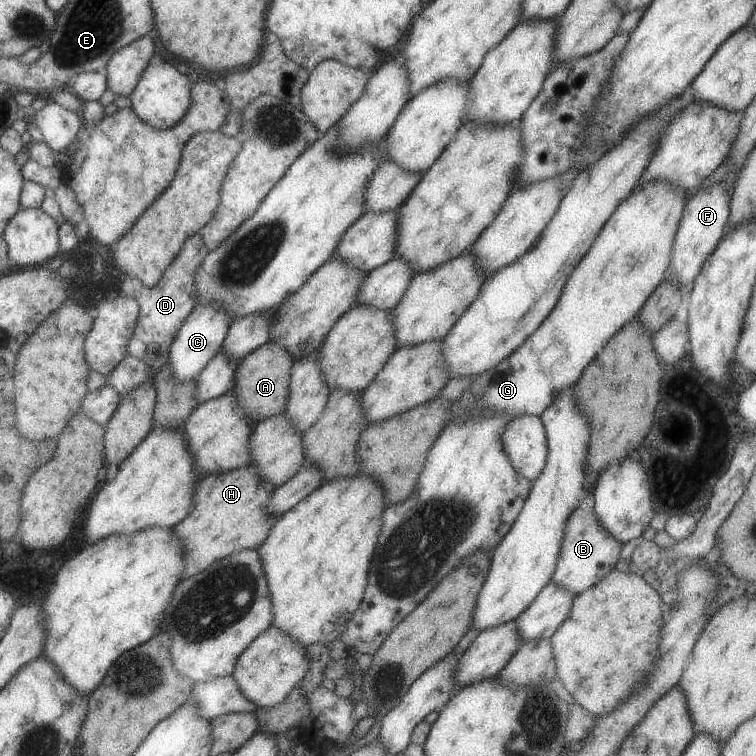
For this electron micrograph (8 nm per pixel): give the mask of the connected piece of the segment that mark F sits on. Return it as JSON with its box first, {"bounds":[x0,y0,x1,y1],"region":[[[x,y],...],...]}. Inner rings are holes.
{"bounds":[667,183,730,292],"region":[[[720,183],[700,190],[687,200],[684,214],[680,218],[678,232],[674,236],[670,264],[667,269],[669,278],[674,278],[674,282],[678,282],[682,292],[690,290],[693,286],[696,276],[706,263],[706,258],[714,252],[729,227],[730,200],[730,192],[726,192],[726,186]]]}

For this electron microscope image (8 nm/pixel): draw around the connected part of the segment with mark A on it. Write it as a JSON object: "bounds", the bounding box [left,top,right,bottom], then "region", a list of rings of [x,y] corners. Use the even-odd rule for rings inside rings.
{"bounds":[231,341,294,425],"region":[[[270,341],[264,346],[256,348],[254,352],[250,352],[240,362],[238,370],[236,370],[236,378],[234,378],[234,390],[231,393],[238,400],[242,414],[246,414],[246,418],[253,425],[285,412],[290,372],[292,372],[294,362],[294,358],[290,358],[290,352],[284,346]]]}

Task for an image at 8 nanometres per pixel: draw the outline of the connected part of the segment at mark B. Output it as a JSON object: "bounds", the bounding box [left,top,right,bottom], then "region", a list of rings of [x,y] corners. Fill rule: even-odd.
{"bounds":[552,494,623,595],"region":[[[588,494],[580,506],[572,512],[566,530],[562,536],[562,546],[556,562],[556,570],[552,574],[552,584],[562,586],[562,590],[568,590],[570,594],[578,595],[588,588],[596,586],[602,578],[610,574],[610,570],[616,567],[616,562],[620,560],[623,544],[616,538],[612,538],[598,522],[594,514],[595,499],[593,494]]]}

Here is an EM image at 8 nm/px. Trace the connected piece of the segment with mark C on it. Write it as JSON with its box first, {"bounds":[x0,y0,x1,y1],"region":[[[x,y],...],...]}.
{"bounds":[168,304,232,382],"region":[[[214,304],[195,306],[195,310],[176,332],[174,342],[170,344],[168,364],[170,364],[172,376],[178,382],[196,379],[200,372],[208,366],[208,362],[221,351],[222,342],[228,334],[230,324],[232,324],[232,318],[226,314],[226,310],[222,306],[214,306]]]}

